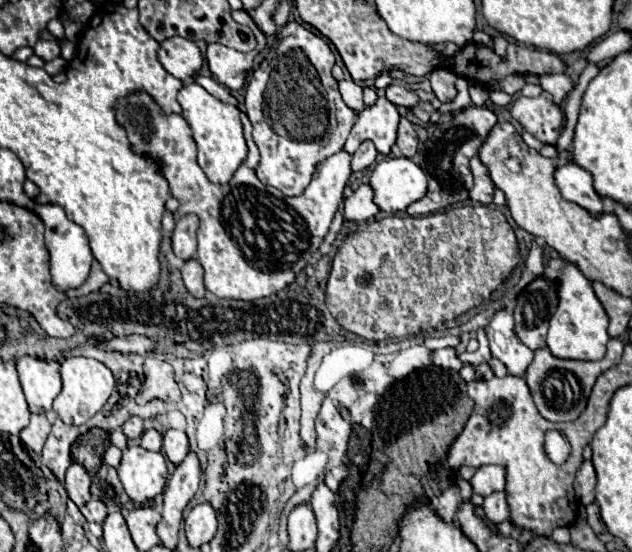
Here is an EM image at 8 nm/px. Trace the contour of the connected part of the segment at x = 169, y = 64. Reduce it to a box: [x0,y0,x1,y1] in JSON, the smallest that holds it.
[159,36,203,82]

